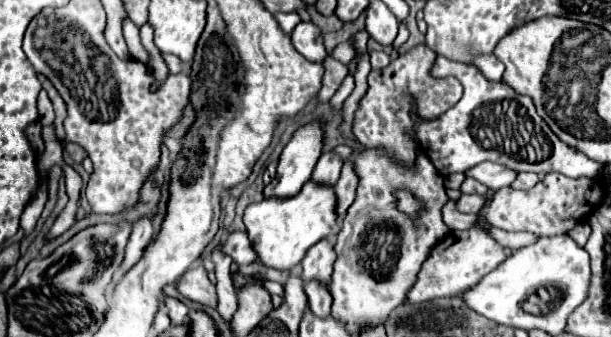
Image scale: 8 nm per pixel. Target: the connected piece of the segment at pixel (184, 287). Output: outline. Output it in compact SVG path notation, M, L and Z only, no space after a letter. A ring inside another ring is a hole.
M194 264L194 268L190 268L190 272L186 272L184 276L186 280L180 280L176 284L178 292L196 302L196 304L202 304L202 306L210 306L210 308L216 308L218 304L218 296L216 296L216 284L212 284L208 280L208 274L204 270L202 264Z

